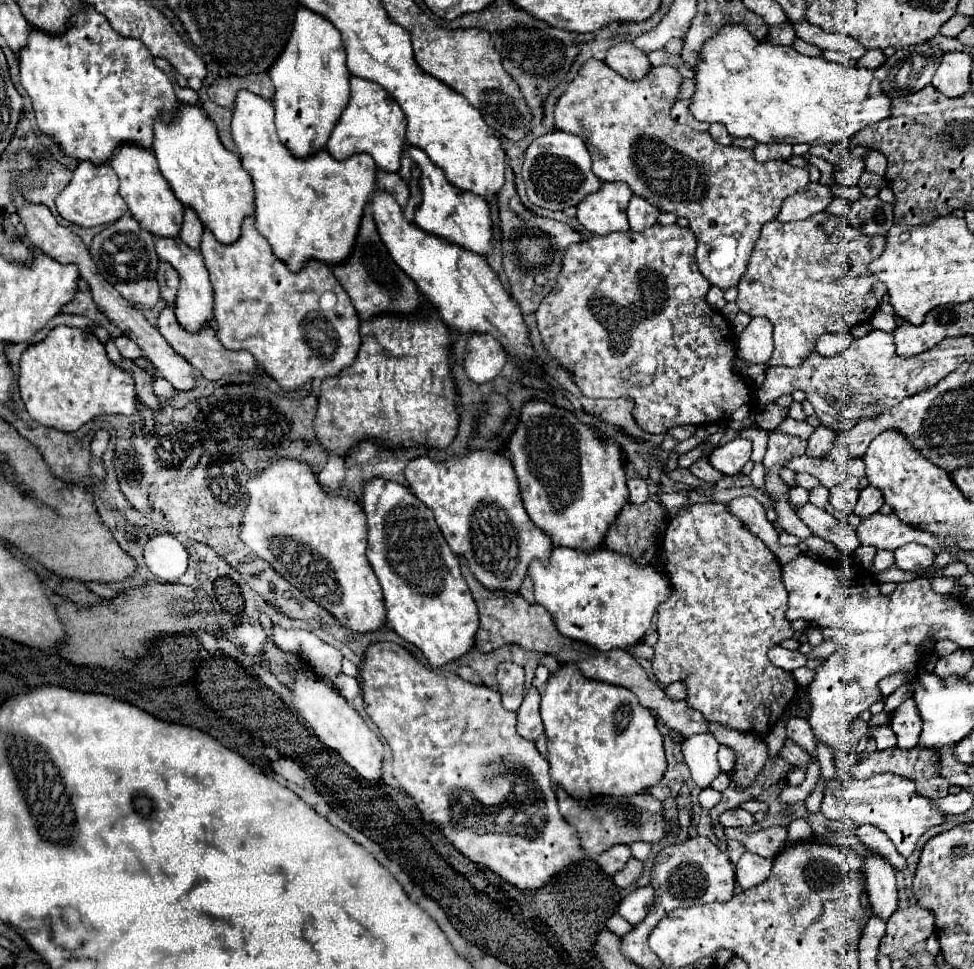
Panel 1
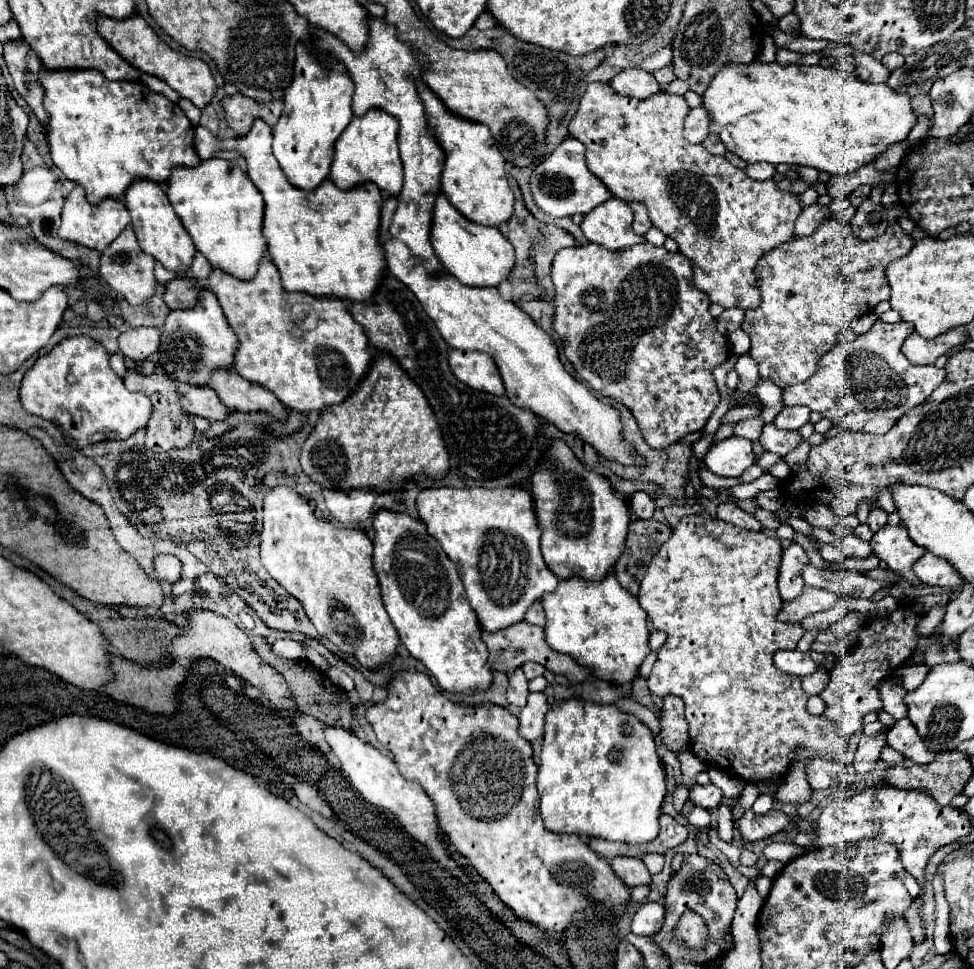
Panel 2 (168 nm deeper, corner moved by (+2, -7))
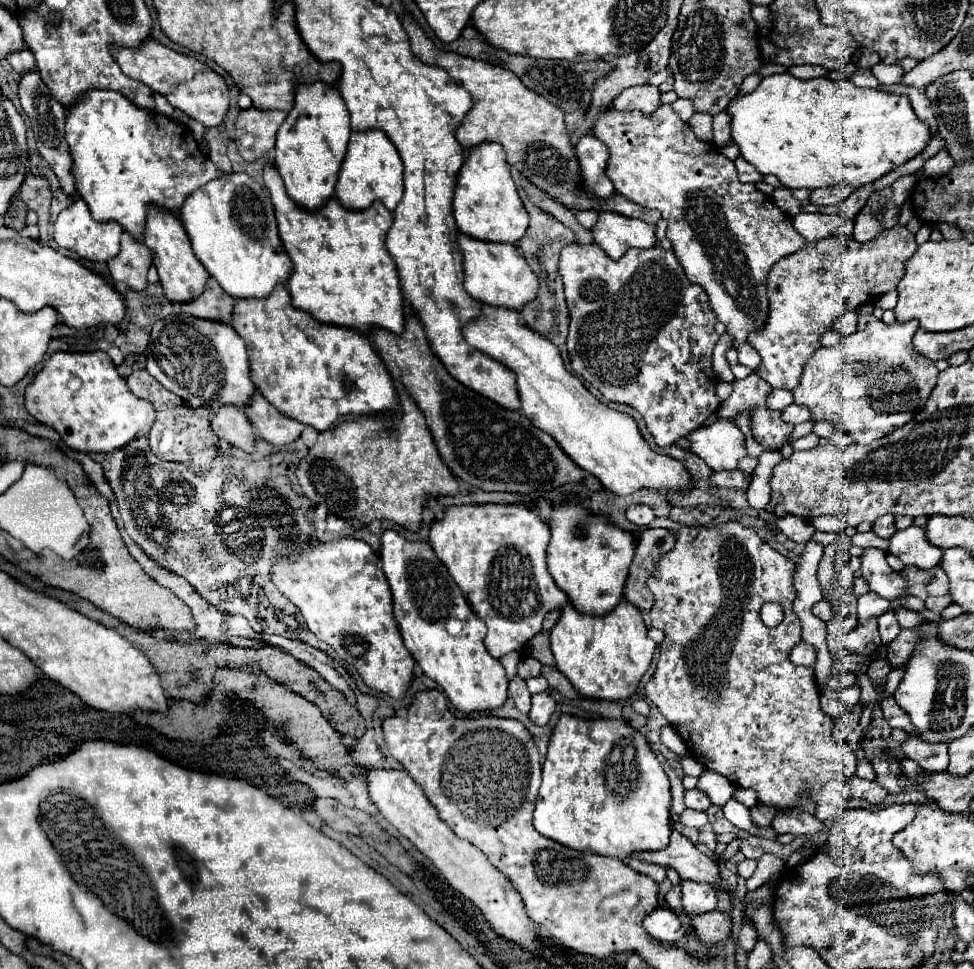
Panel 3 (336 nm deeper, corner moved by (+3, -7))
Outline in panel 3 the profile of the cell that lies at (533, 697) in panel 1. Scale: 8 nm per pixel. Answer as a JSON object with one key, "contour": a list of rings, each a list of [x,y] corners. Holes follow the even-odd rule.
{"contour":[[[537,693],[531,695],[531,711],[529,711],[529,719],[535,725],[547,725],[549,717],[555,711],[555,699],[549,693]]]}

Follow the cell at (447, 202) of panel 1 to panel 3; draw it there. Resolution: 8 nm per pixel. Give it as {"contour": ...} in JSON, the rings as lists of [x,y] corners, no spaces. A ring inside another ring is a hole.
{"contour":[[[457,233],[457,245],[463,255],[465,289],[467,289],[467,293],[471,293],[473,299],[489,303],[489,305],[521,309],[537,293],[537,287],[539,287],[537,277],[533,275],[533,271],[525,263],[525,259],[519,253],[515,253],[513,245],[479,241],[465,233]]]}

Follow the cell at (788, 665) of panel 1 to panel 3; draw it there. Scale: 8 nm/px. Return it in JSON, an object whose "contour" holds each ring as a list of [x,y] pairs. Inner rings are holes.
{"contour":[[[801,641],[797,647],[793,647],[789,661],[793,661],[795,665],[803,665],[803,667],[815,667],[815,649],[807,645],[805,641]]]}

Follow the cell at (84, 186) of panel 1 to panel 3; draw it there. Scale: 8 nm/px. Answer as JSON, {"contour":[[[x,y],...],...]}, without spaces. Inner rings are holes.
{"contour":[[[77,197],[67,209],[63,209],[55,221],[55,233],[53,239],[57,247],[77,253],[83,259],[89,261],[107,261],[117,255],[119,251],[119,239],[121,239],[123,227],[115,221],[95,221],[89,213],[89,207],[83,203],[81,197]]]}

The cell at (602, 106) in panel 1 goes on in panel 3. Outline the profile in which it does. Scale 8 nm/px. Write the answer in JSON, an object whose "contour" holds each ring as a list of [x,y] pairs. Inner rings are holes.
{"contour":[[[659,105],[651,115],[637,109],[601,109],[593,121],[591,135],[603,141],[609,149],[607,177],[615,185],[615,191],[641,207],[657,209],[661,213],[667,221],[667,239],[673,243],[673,251],[691,283],[697,283],[707,291],[711,309],[717,319],[725,323],[733,341],[747,341],[749,331],[763,327],[769,311],[765,295],[765,277],[769,269],[781,257],[791,255],[805,245],[805,239],[794,229],[791,217],[775,207],[773,199],[761,193],[753,183],[741,183],[737,179],[735,163],[721,155],[713,143],[699,141],[693,129],[681,121],[671,105]]]}

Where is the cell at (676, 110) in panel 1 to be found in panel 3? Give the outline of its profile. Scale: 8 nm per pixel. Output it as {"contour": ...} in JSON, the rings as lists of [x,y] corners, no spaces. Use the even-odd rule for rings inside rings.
{"contour":[[[695,113],[691,119],[689,119],[689,127],[693,129],[693,133],[701,139],[701,141],[707,141],[711,143],[713,139],[713,133],[711,133],[711,115],[709,113]]]}

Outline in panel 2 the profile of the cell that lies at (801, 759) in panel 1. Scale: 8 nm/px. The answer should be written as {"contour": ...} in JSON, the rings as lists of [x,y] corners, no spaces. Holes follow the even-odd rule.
{"contour":[[[814,759],[806,763],[808,783],[812,789],[830,789],[840,785],[840,765],[826,759]]]}

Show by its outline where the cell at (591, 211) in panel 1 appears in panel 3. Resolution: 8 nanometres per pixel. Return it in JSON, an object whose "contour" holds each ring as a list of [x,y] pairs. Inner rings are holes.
{"contour":[[[601,211],[591,233],[611,259],[621,259],[629,247],[647,249],[655,245],[655,227],[649,229],[647,223],[613,211]]]}

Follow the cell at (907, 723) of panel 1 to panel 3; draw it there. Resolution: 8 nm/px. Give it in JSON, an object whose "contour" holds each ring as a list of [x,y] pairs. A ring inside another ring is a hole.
{"contour":[[[907,735],[901,743],[901,751],[905,757],[913,759],[925,771],[945,771],[947,769],[947,745],[945,743],[925,743],[917,735]]]}

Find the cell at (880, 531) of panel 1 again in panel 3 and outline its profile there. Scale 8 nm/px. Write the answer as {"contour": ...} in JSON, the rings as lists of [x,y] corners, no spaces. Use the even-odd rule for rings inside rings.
{"contour":[[[907,527],[897,531],[889,539],[887,553],[901,559],[905,565],[915,565],[921,569],[929,569],[941,561],[943,551],[939,547],[933,547],[931,543],[925,543],[925,533],[921,527]]]}

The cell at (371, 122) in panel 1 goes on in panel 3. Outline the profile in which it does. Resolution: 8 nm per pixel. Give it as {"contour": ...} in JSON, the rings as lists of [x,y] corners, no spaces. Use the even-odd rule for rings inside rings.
{"contour":[[[353,131],[347,143],[347,153],[339,169],[339,179],[335,185],[335,197],[347,209],[365,209],[373,201],[381,201],[389,211],[401,201],[403,195],[403,163],[397,149],[383,131]]]}

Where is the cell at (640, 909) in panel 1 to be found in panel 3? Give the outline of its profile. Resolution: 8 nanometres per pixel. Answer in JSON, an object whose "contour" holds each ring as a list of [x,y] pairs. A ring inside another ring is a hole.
{"contour":[[[655,907],[651,913],[645,915],[643,919],[643,929],[647,931],[647,935],[651,935],[653,939],[665,943],[673,943],[677,939],[683,939],[685,935],[685,927],[679,923],[677,915],[671,913],[669,909],[661,909]]]}

